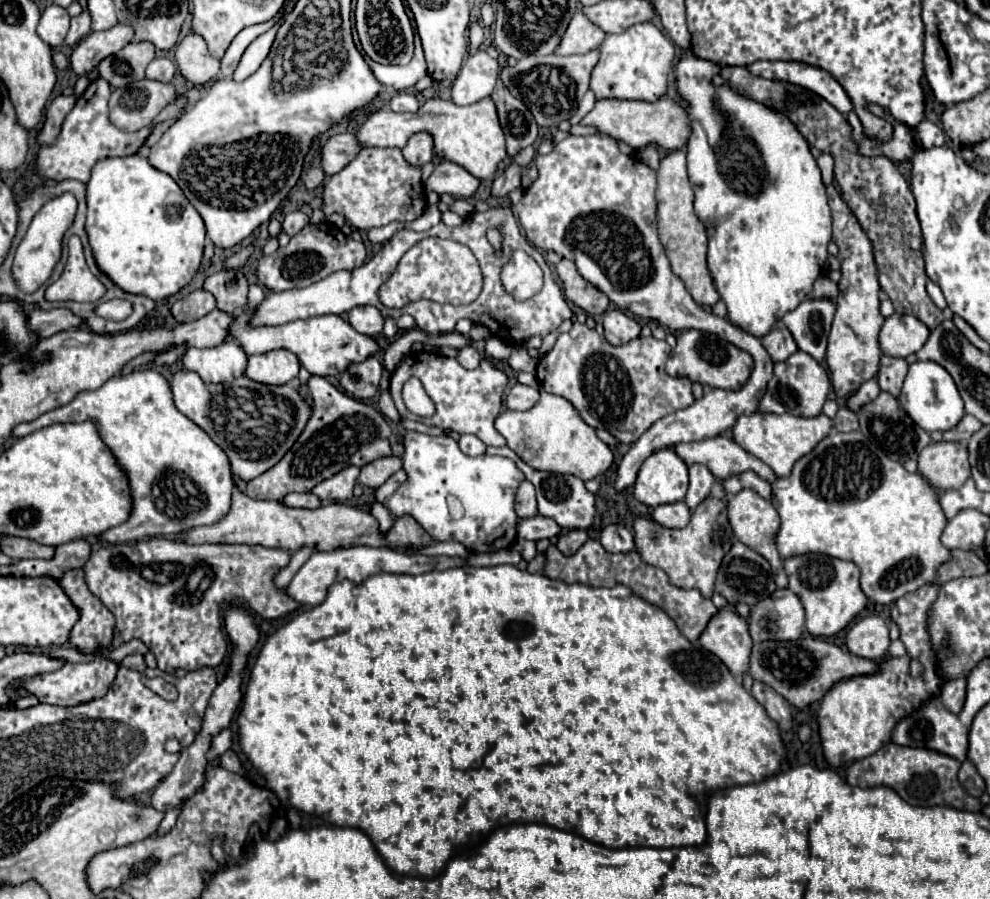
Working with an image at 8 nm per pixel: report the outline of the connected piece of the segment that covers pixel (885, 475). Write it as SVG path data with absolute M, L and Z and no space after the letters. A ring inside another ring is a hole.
M834 431L826 439L822 439L808 455L804 455L802 459L796 461L796 465L794 465L794 469L792 469L788 479L776 479L774 481L774 497L772 497L772 501L774 501L774 507L776 507L778 515L780 515L780 519L782 519L780 531L778 531L778 537L776 537L776 547L778 547L782 559L786 559L790 555L802 555L802 553L826 553L826 555L832 555L832 557L838 557L838 559L854 561L860 567L860 571L862 571L862 577L860 577L862 591L866 593L866 597L874 599L876 603L892 605L898 597L902 597L902 595L906 595L910 591L916 591L918 587L922 587L926 583L934 583L938 579L940 565L944 565L944 563L948 563L952 559L952 553L940 541L940 535L942 535L948 519L946 519L946 515L942 515L942 507L938 507L936 489L920 473L908 473L904 469L904 465L900 465L898 461L892 461L890 457L886 457L880 451L872 451L870 441L860 431L850 431L850 433Z

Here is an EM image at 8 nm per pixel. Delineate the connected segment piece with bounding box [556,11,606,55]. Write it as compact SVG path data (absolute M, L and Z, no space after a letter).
M578 11L572 17L556 53L558 55L588 53L590 49L596 49L604 41L604 37L606 37L606 33L600 27L594 27L594 23L590 23L590 19L586 19L586 15L582 15L582 11Z

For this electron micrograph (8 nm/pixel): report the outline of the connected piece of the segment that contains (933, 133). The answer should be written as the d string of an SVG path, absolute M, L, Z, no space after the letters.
M922 121L918 127L918 143L922 143L922 147L940 147L942 139L944 139L944 131L940 127L936 127L932 121Z

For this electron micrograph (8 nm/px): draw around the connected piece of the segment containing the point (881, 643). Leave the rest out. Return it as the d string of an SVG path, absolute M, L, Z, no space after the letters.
M878 615L862 617L848 627L846 647L852 655L880 661L884 659L888 645L890 645L888 627Z

